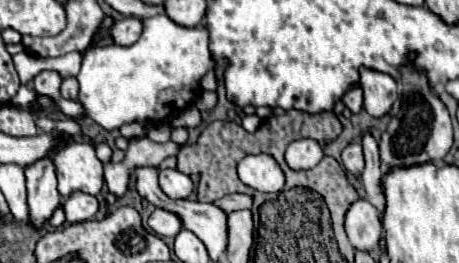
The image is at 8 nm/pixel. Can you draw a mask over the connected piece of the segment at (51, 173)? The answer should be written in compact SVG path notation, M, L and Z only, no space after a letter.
M52 154L36 160L24 168L26 188L28 188L28 206L30 206L30 224L42 226L50 220L54 208L60 204L60 194L56 190L56 168L52 164Z

